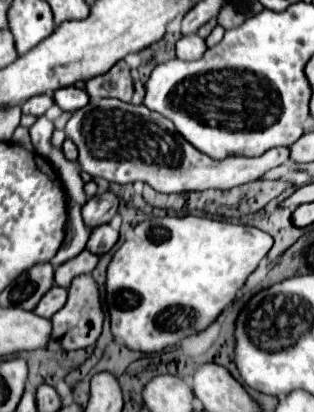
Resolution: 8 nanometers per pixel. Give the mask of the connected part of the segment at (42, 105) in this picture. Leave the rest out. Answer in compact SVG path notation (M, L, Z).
M40 94L30 98L28 102L22 104L22 114L32 114L32 116L44 116L46 110L54 104L54 98L48 94Z

